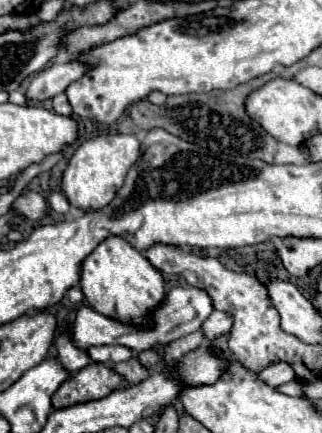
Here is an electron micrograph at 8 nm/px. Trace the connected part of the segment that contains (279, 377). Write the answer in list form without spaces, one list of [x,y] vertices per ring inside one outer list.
[[[286,362],[272,364],[266,370],[262,370],[258,376],[260,376],[260,380],[264,380],[268,386],[274,386],[274,388],[278,388],[278,386],[282,386],[282,384],[286,384],[286,382],[296,378],[294,370]]]

